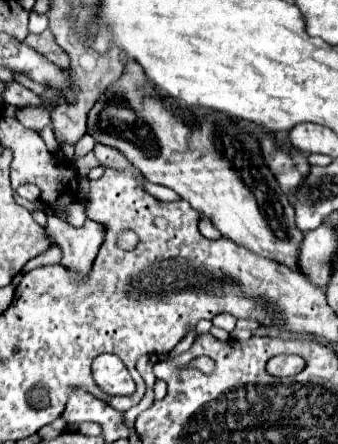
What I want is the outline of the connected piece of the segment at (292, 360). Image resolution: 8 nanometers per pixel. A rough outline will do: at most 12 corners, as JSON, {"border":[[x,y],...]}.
{"border":[[277,355],[266,372],[278,378],[302,372],[302,356]]}

